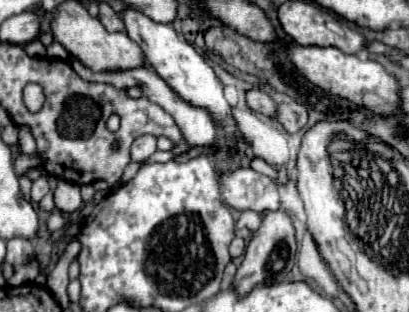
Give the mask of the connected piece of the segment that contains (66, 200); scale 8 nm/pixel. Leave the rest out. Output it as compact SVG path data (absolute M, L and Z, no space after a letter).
M67 180L57 182L57 188L53 190L53 200L61 212L75 212L83 206L79 186L73 182L67 182Z

